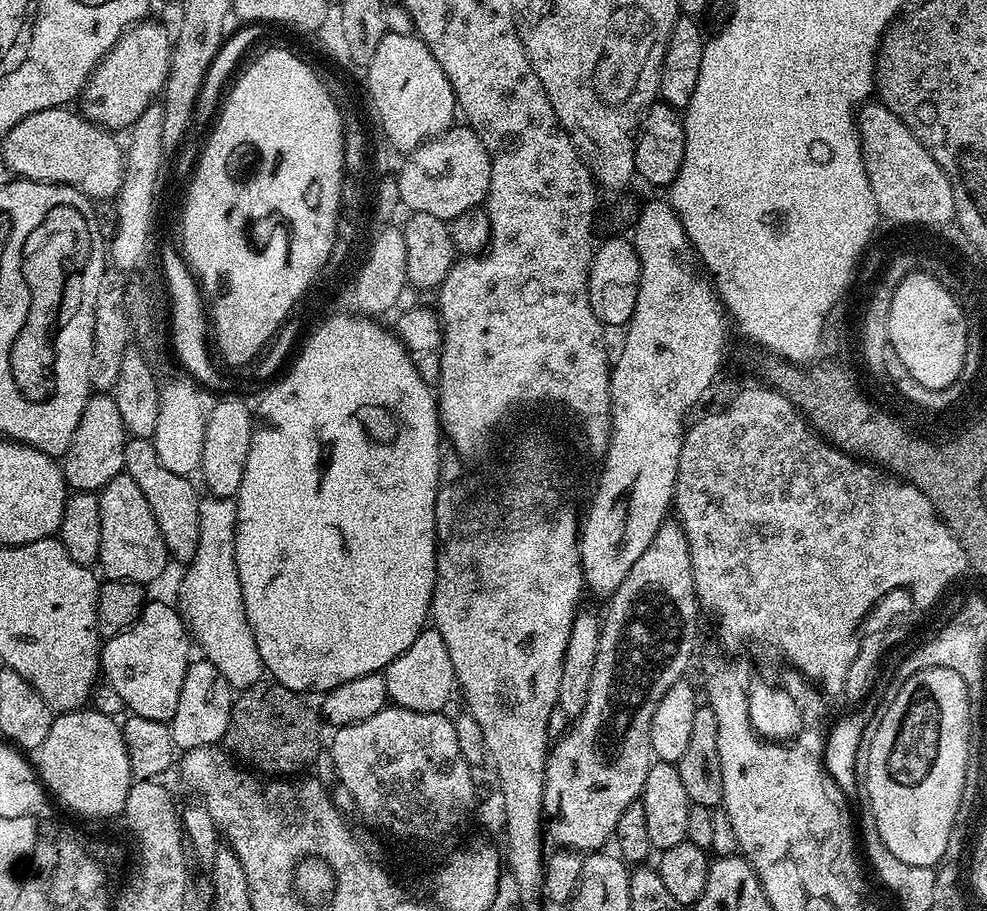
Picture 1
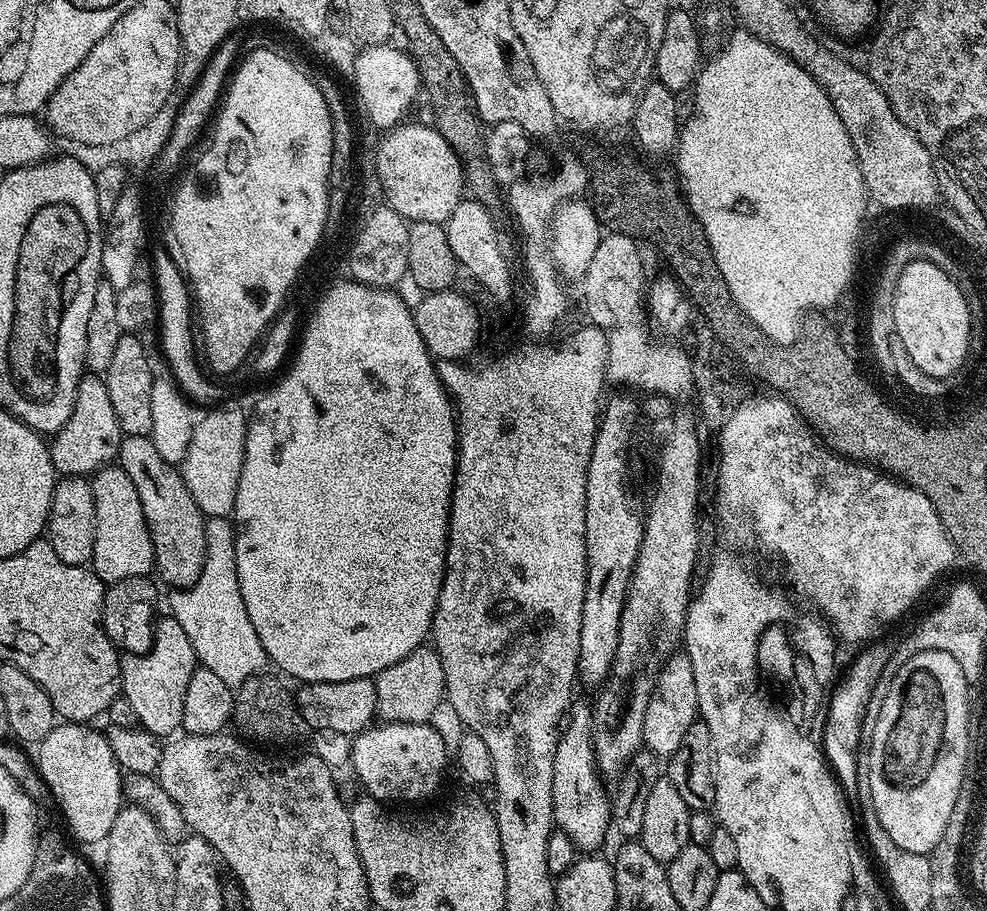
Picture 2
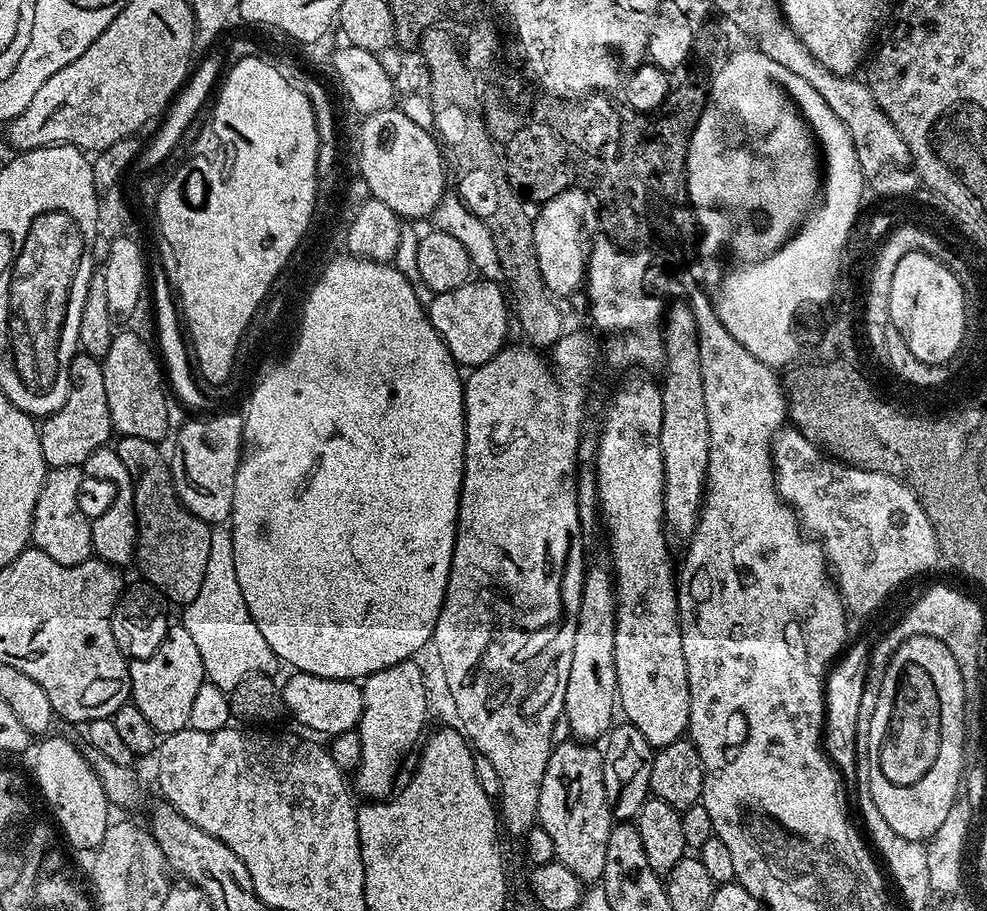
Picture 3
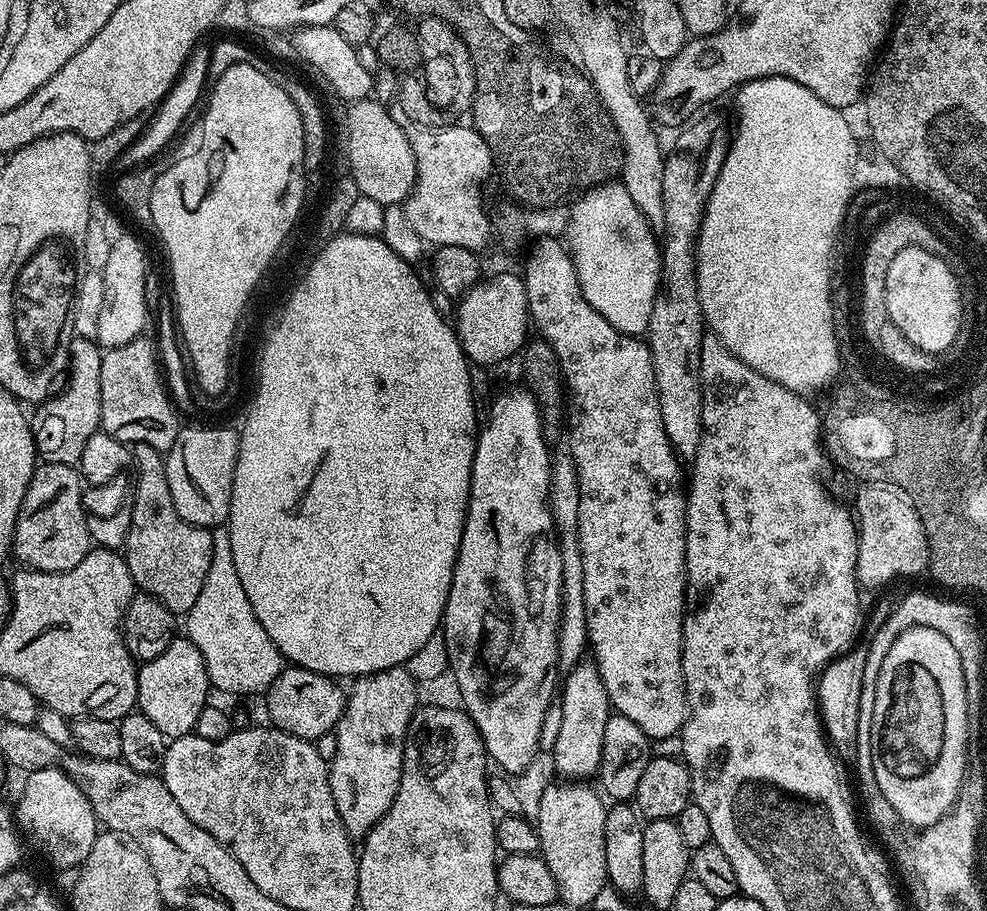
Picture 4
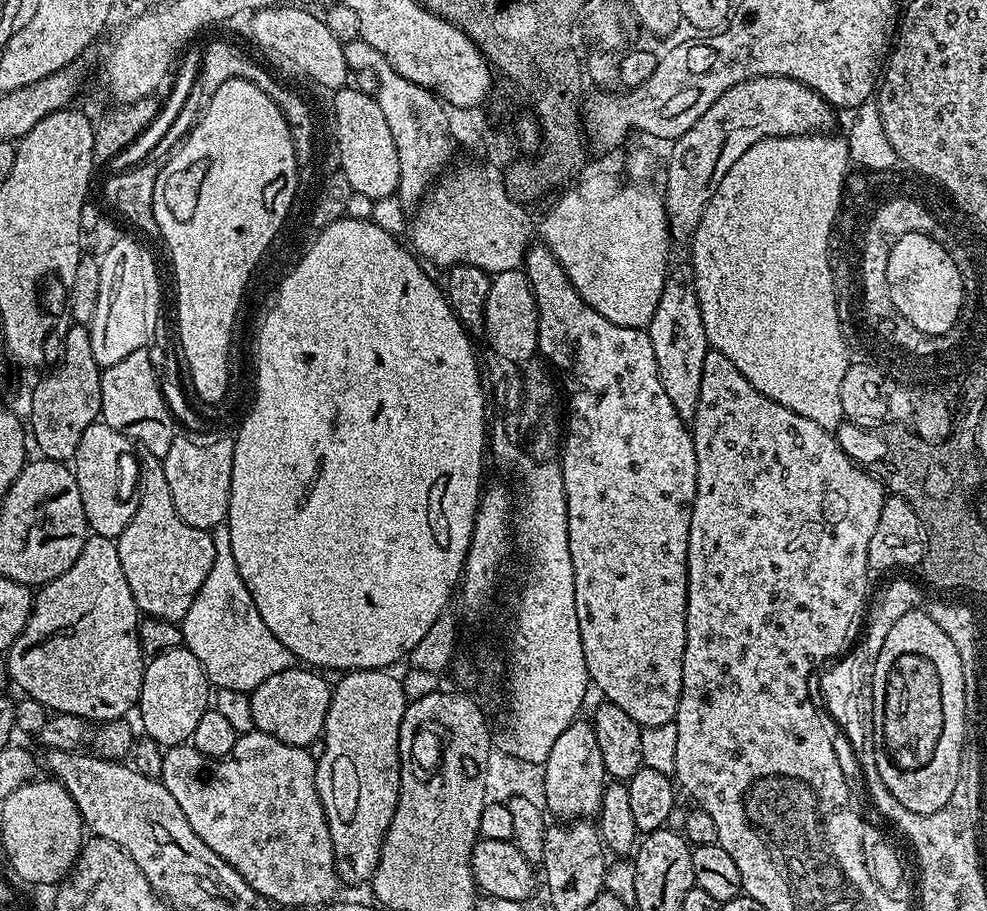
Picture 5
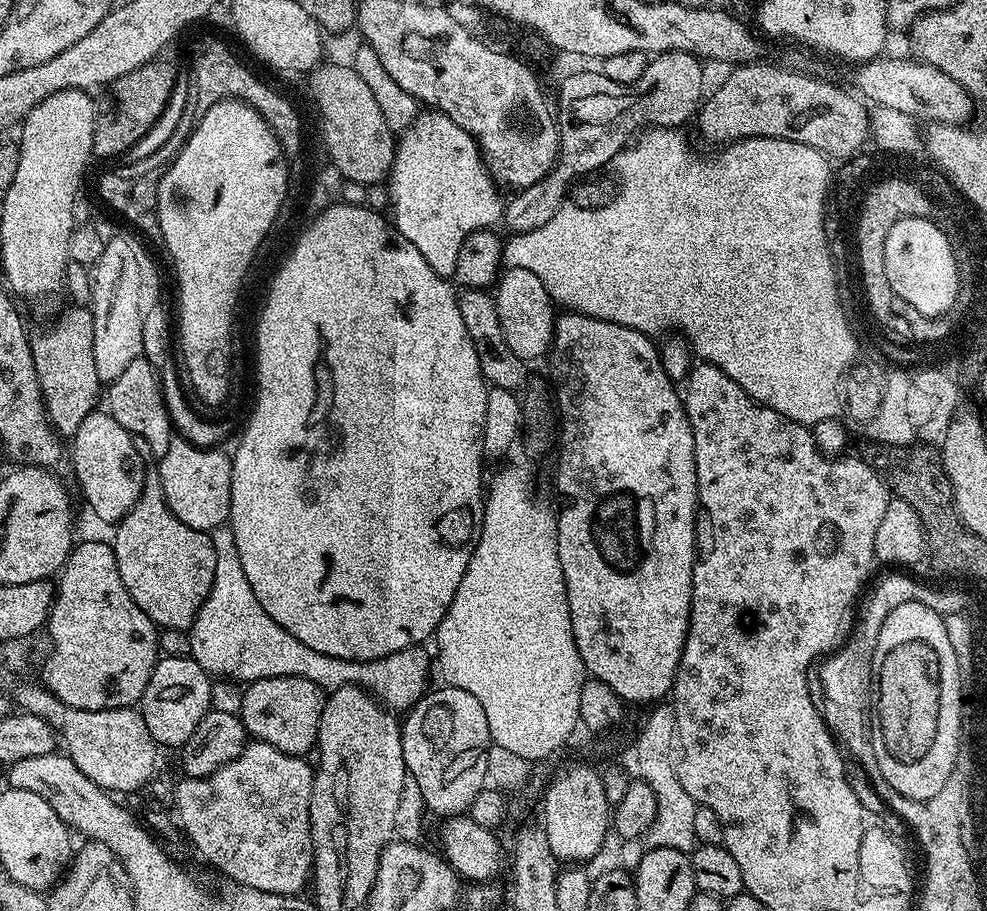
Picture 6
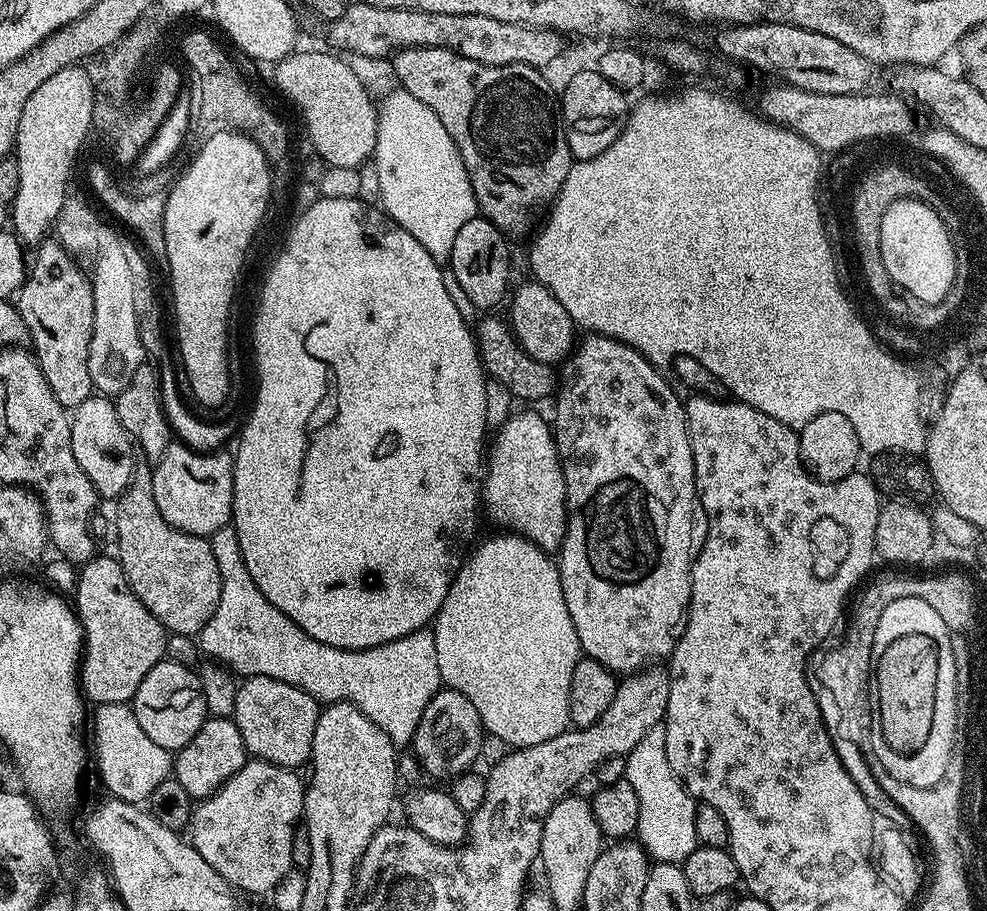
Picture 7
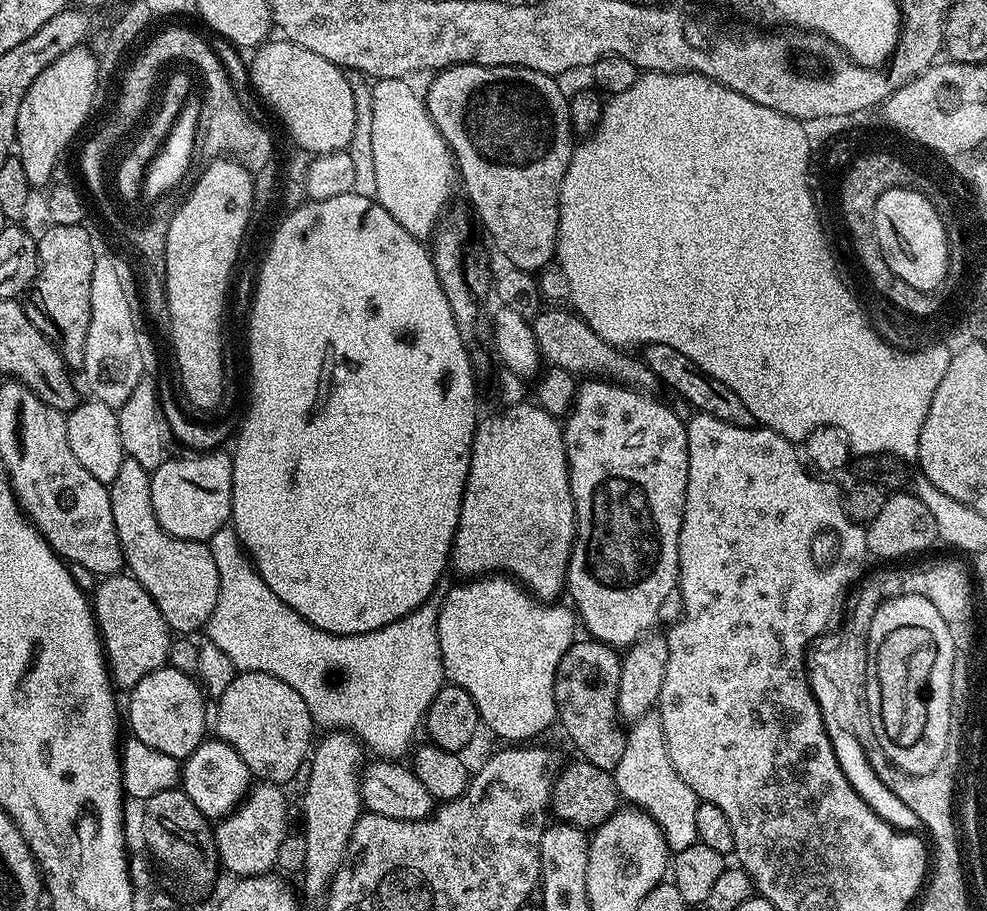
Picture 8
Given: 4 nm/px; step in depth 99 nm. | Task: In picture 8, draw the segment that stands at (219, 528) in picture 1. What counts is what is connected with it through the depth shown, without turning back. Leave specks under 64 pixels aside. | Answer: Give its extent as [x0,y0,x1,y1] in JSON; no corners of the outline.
[206,526,446,762]

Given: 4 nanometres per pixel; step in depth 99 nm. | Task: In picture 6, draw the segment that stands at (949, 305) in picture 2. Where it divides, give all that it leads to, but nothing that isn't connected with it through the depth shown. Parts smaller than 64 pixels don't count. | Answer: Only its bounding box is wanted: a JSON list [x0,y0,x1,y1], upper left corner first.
[886,216,955,316]

